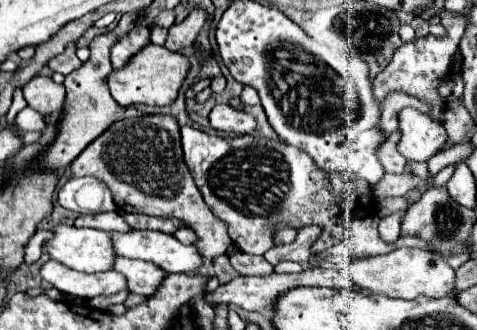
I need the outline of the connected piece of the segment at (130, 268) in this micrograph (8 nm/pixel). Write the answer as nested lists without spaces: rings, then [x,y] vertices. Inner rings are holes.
[[[114,257],[112,269],[126,277],[128,289],[132,293],[140,293],[140,295],[146,295],[146,297],[156,293],[158,285],[162,283],[162,279],[166,275],[154,263],[138,261],[138,259],[126,259],[126,257]]]

